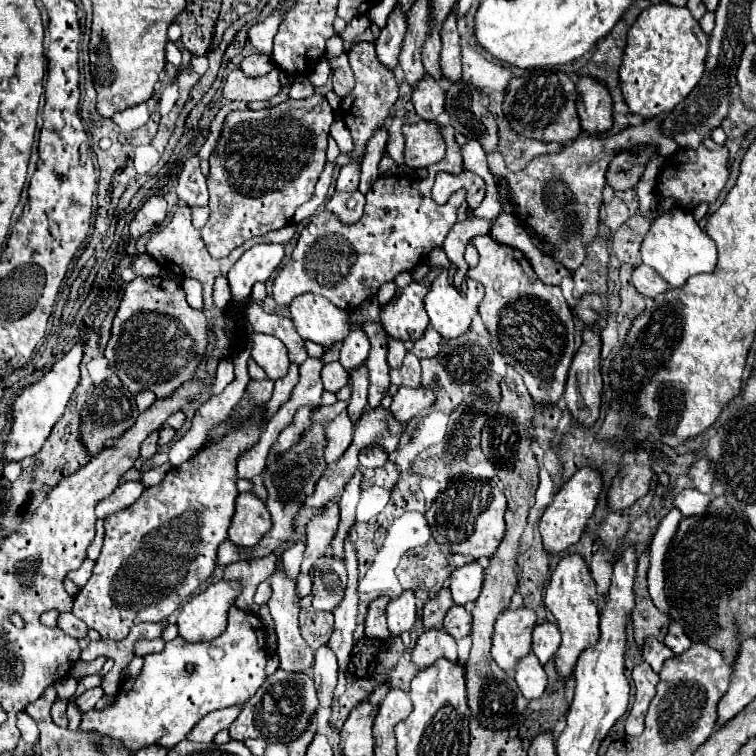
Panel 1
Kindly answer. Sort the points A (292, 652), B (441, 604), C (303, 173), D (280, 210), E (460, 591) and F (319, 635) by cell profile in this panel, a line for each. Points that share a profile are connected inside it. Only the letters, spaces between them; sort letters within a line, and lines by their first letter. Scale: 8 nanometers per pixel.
A
B
C D
E
F

